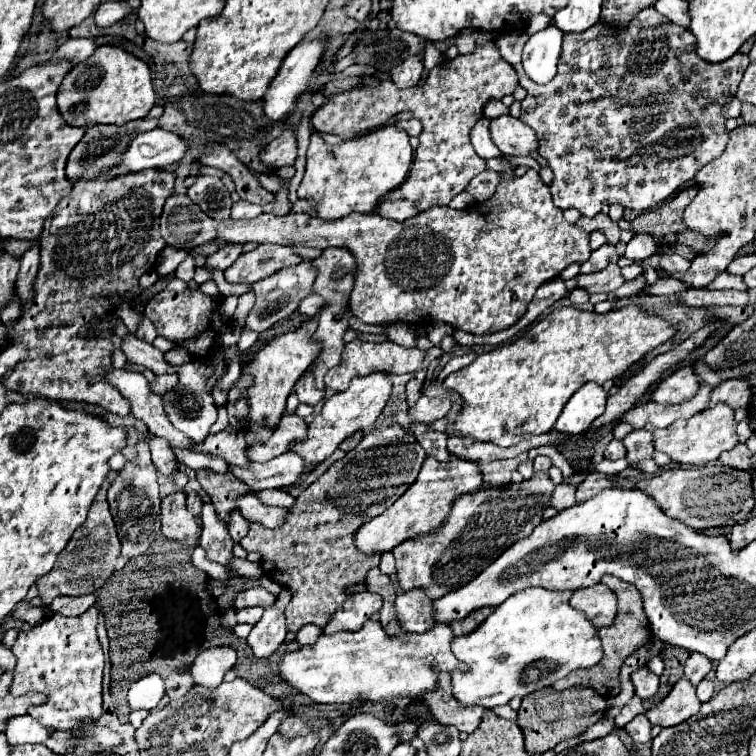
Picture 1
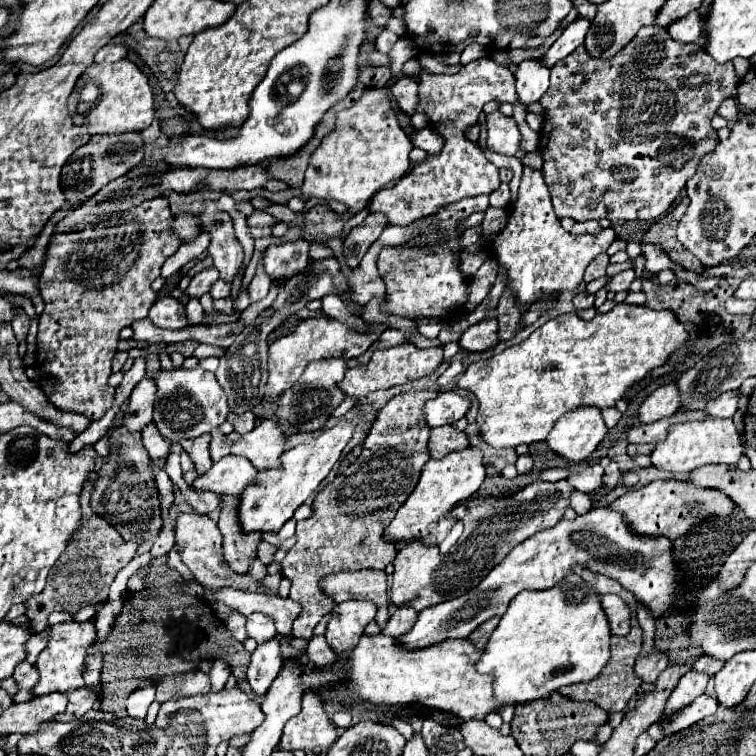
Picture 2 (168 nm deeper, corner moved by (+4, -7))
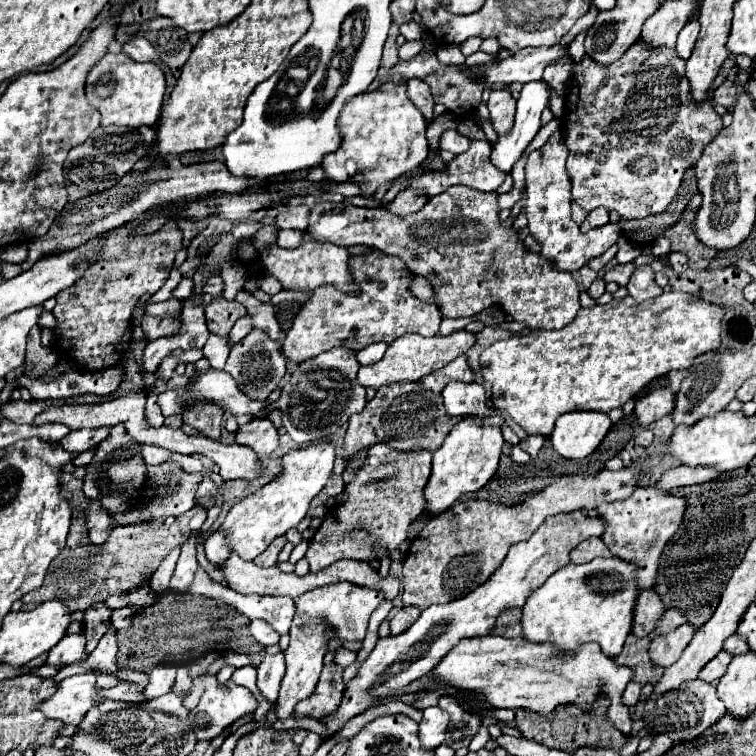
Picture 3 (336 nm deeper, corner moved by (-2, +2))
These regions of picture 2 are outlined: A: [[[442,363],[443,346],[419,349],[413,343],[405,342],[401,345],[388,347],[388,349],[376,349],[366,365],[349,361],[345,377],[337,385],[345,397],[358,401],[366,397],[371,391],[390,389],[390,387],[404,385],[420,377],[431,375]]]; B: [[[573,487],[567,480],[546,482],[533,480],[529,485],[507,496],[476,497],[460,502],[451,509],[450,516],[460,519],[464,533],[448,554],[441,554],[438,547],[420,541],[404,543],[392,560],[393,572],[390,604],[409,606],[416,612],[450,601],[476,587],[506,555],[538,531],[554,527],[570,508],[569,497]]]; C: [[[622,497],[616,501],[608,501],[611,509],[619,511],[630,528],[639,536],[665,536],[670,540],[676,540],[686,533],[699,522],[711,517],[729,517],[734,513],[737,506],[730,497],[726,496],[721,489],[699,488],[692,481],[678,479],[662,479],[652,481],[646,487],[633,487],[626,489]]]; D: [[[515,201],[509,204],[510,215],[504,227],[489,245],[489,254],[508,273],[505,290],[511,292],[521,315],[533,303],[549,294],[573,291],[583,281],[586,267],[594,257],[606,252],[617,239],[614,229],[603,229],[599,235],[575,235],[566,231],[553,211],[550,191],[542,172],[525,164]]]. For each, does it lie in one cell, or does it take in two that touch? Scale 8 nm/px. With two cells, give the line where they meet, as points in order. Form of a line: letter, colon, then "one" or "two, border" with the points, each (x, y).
A: one
B: one
C: one
D: one

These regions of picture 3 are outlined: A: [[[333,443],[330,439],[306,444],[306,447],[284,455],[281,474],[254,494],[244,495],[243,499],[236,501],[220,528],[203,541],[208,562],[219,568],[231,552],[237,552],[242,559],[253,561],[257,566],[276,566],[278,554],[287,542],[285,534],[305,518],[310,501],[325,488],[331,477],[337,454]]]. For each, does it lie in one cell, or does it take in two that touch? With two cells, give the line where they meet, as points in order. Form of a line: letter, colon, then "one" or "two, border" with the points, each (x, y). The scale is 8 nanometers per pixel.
A: two, border (284, 535), (279, 535), (253, 561)

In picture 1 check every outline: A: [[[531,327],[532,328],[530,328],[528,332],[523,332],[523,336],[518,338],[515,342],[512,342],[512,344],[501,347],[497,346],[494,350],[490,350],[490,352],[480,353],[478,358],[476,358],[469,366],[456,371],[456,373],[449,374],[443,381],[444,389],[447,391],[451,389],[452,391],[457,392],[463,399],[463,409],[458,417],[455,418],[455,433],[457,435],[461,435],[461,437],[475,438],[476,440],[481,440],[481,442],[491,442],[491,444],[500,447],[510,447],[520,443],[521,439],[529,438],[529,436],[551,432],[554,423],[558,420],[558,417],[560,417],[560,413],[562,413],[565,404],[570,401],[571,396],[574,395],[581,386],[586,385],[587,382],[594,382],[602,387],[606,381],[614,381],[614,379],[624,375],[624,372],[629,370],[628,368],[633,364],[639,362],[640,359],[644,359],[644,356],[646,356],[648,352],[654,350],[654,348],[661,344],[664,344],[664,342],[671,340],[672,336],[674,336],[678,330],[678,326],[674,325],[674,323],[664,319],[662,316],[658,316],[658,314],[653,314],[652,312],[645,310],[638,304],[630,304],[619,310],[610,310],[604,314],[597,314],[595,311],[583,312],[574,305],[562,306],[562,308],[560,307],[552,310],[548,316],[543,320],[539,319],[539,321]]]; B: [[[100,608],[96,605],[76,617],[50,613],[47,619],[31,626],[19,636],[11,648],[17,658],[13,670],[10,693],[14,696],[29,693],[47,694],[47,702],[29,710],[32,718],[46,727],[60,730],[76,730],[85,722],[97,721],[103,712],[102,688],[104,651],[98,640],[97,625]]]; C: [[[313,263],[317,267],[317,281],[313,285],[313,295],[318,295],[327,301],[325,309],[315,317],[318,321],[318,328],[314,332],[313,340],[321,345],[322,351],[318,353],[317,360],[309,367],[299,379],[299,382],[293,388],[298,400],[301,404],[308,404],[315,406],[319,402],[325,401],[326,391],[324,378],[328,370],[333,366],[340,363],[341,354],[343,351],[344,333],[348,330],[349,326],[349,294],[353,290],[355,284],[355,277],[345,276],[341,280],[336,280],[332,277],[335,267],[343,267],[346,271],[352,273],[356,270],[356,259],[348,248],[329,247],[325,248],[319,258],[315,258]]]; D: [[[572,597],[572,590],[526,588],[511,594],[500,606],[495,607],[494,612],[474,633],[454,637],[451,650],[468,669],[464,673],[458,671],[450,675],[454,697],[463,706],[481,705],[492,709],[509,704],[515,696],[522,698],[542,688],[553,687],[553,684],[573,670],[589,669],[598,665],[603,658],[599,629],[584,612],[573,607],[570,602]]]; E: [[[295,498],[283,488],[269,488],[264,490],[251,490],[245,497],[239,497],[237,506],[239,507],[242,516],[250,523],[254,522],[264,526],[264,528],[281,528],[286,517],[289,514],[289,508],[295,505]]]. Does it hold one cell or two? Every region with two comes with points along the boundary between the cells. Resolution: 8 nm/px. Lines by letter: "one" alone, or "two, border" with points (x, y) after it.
A: one
B: one
C: two, border (309, 371), (312, 372), (314, 383), (324, 390)
D: one
E: two, border (250, 493), (253, 493), (267, 505), (276, 505), (288, 509)

